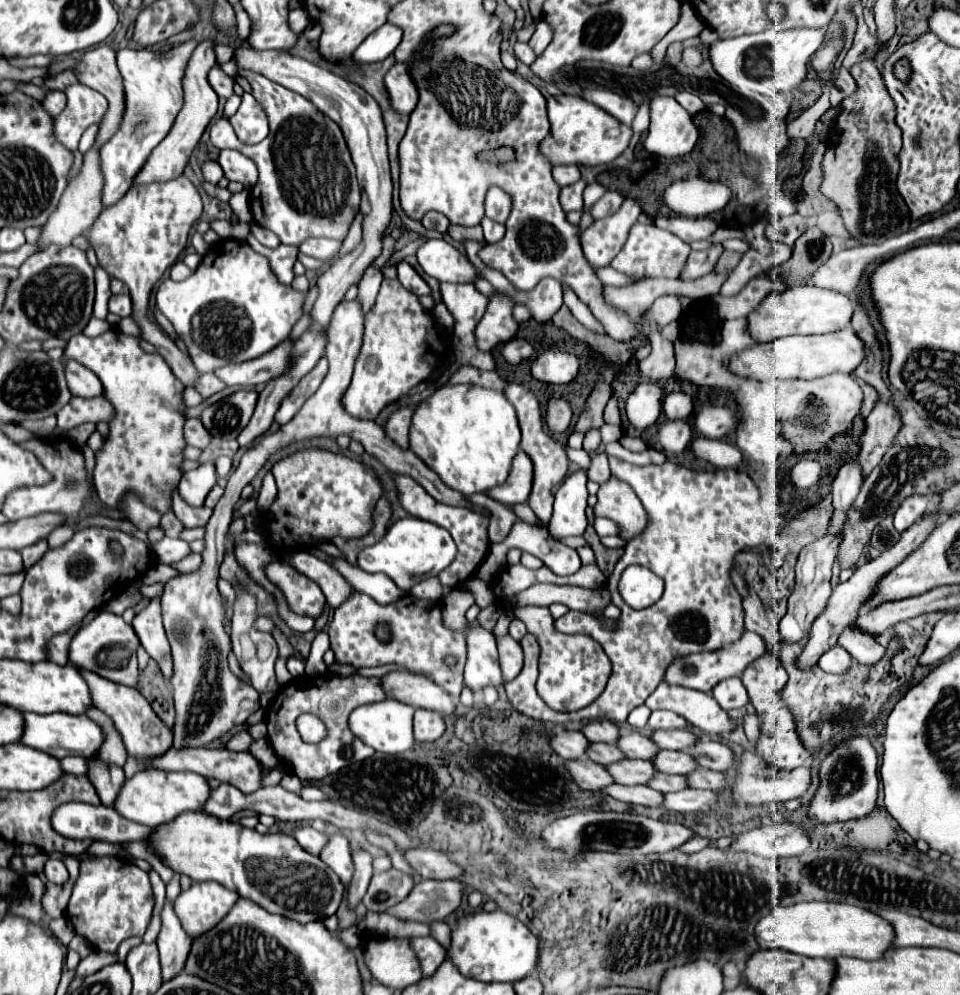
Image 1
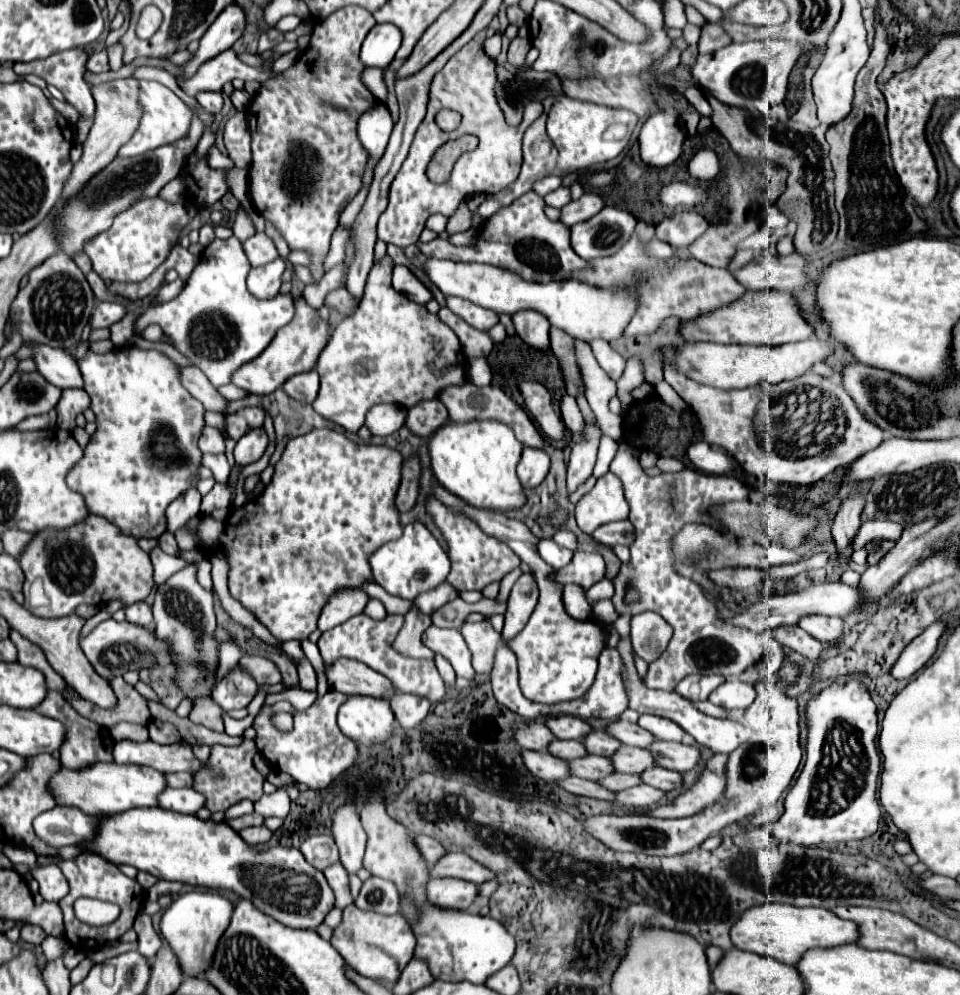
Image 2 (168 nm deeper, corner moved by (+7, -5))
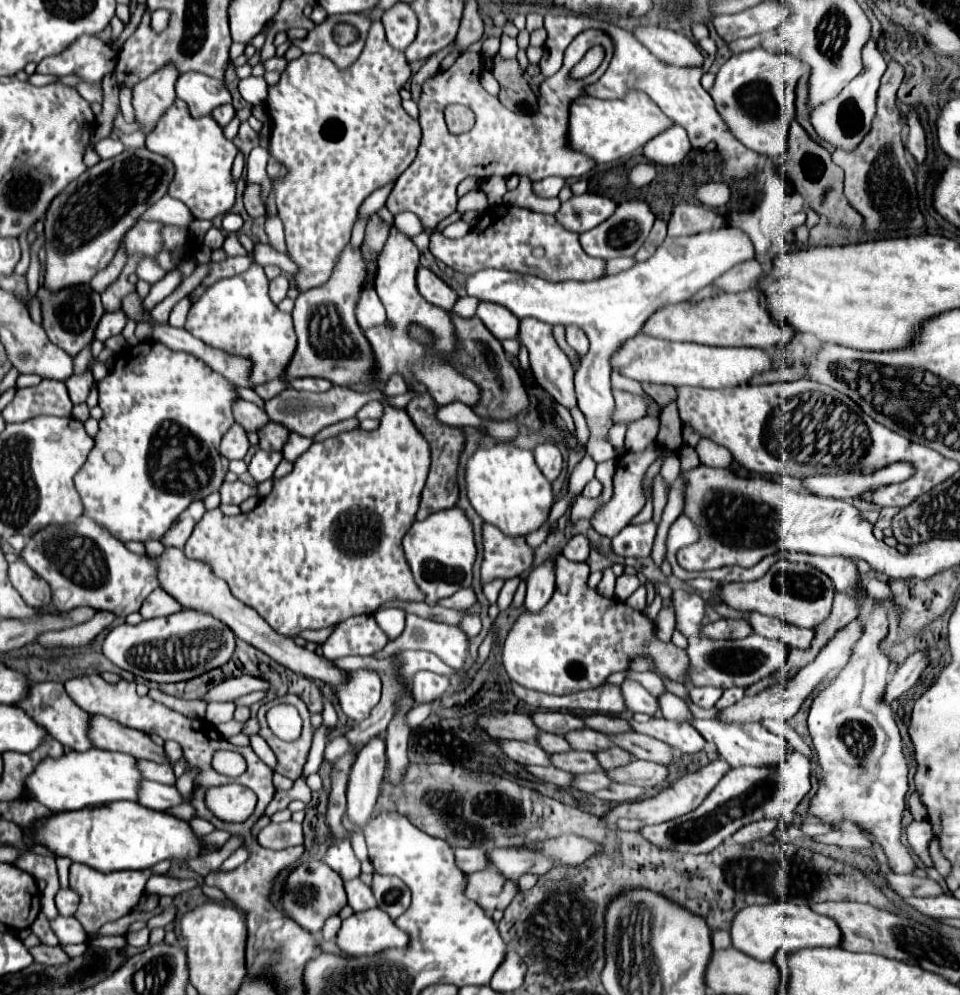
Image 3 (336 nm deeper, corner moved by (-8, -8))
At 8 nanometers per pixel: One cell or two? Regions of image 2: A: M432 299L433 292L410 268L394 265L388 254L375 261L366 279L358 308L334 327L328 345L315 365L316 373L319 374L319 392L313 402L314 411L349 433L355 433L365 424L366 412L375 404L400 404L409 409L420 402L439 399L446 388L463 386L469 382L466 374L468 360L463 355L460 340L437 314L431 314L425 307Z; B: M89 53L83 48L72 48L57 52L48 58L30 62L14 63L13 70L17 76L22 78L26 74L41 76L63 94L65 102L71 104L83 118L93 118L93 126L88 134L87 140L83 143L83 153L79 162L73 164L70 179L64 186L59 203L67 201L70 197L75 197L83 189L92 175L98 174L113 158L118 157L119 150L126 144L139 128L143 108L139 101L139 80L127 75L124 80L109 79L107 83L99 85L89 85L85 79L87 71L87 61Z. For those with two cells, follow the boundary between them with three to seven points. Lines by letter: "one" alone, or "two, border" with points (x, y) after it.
A: two, border (395, 265), (392, 268), (392, 286), (413, 301), (424, 305)
B: two, border (91, 85), (90, 90), (94, 100), (93, 117)

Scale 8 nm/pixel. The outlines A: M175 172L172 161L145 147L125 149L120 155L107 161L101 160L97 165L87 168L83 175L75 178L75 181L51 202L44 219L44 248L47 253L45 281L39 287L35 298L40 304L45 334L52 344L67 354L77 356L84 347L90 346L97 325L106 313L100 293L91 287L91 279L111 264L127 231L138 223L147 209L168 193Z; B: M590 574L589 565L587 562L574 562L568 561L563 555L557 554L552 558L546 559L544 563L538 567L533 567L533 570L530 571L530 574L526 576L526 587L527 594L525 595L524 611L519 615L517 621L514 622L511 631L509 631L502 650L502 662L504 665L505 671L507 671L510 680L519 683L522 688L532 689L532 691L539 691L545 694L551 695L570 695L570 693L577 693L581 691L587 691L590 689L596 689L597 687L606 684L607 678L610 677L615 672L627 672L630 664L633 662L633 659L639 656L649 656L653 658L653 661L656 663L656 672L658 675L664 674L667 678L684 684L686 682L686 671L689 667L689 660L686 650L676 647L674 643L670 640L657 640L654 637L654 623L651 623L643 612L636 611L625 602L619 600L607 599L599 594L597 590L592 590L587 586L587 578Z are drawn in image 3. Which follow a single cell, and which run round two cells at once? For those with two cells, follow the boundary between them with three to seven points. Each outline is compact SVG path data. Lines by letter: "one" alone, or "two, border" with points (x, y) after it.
A: two, border (44, 283), (53, 290), (70, 284), (89, 283)
B: two, border (553, 557), (551, 564), (555, 579), (554, 590), (550, 599), (537, 612), (524, 611)

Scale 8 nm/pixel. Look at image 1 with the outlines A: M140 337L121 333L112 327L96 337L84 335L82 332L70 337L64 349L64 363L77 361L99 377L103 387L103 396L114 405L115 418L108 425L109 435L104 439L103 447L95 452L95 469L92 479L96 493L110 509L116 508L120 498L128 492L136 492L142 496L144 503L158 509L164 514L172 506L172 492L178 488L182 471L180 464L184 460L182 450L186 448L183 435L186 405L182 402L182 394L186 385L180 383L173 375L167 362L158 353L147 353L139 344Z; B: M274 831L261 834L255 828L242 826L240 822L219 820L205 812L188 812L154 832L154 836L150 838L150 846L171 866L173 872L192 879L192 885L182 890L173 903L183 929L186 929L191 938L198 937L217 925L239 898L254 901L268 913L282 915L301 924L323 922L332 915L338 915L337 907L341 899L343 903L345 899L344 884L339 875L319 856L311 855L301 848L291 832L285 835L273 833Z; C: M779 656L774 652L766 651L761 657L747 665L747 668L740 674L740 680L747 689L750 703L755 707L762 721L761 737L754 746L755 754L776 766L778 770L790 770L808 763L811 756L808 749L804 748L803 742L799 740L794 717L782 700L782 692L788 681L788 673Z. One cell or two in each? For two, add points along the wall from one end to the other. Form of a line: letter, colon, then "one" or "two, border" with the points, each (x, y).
A: one
B: two, border (192, 882), (195, 880), (215, 880), (233, 890), (240, 897)
C: one

